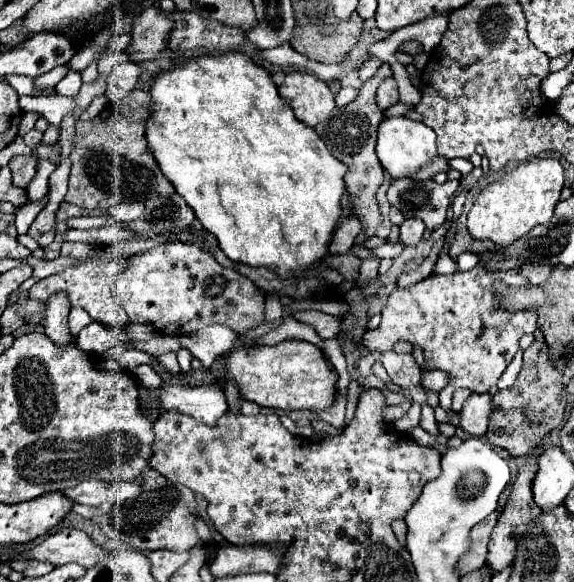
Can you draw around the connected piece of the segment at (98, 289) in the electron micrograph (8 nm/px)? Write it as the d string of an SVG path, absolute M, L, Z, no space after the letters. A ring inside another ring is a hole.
M65 241L63 247L61 247L61 255L73 257L73 259L77 259L77 263L71 265L71 267L67 267L61 273L55 273L51 277L41 279L37 285L33 285L29 289L29 295L33 299L41 299L45 303L51 293L65 291L69 295L71 307L83 307L97 323L103 323L107 327L125 325L127 323L127 317L125 317L125 313L121 317L119 307L117 307L115 299L113 299L113 283L115 283L117 275L129 265L129 259L131 257L119 257L119 259L113 259L113 261L105 261L105 259L101 259L101 253L103 253L103 247L93 247L89 243Z

